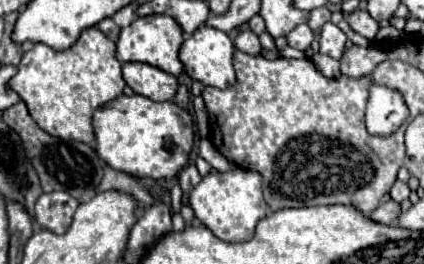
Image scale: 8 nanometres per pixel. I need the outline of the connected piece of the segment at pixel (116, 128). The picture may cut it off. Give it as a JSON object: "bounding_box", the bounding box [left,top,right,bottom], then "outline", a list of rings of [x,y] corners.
{"bounding_box":[93,95,193,179],"outline":[[[119,95],[93,113],[97,155],[113,169],[137,179],[175,177],[189,161],[193,147],[191,115],[171,101],[155,103],[143,95]]]}

